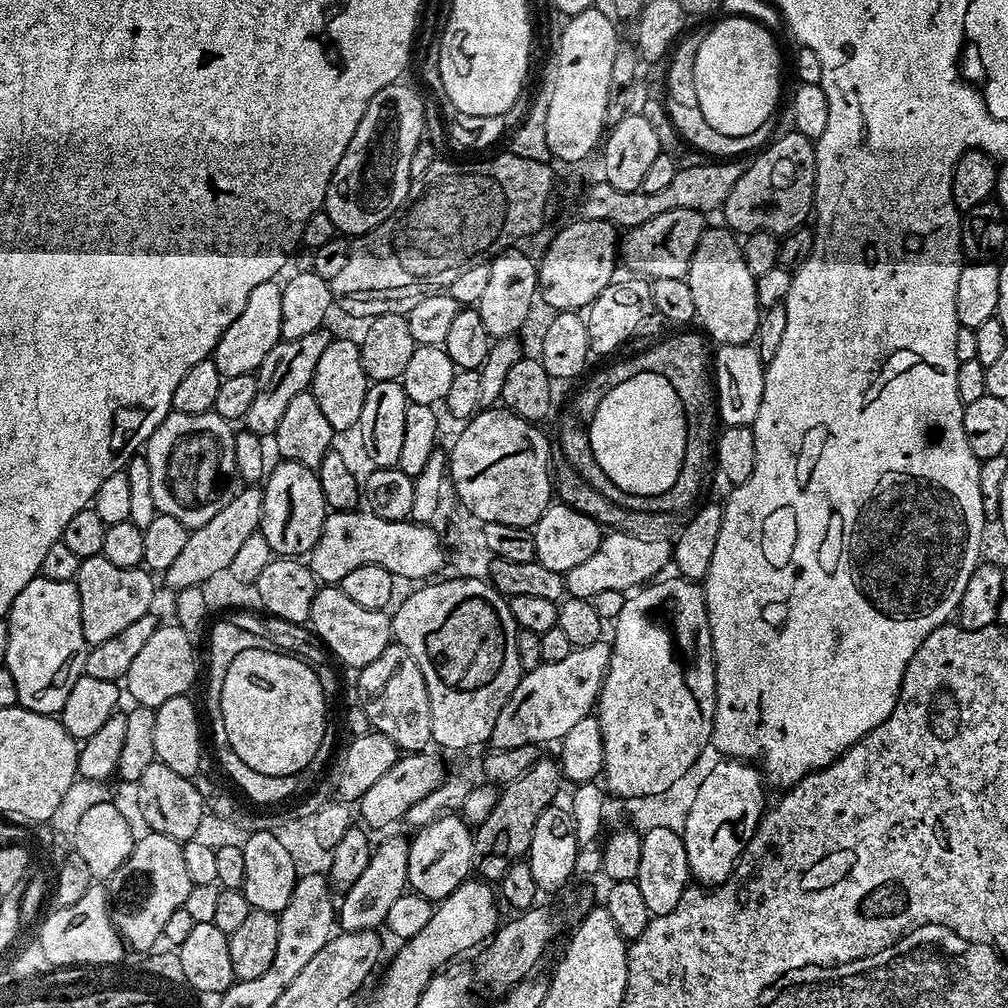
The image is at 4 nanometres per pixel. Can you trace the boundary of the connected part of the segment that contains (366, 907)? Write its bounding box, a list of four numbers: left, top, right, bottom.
[338,836,410,932]

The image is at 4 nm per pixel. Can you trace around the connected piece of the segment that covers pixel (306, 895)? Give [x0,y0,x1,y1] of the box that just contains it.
[266,873,336,989]

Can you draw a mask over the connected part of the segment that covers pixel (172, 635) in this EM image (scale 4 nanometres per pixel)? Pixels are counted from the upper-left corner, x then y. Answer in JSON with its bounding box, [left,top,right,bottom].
[126,622,196,709]

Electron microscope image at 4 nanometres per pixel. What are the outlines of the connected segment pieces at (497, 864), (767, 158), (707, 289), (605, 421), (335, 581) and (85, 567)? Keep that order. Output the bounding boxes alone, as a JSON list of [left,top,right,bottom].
[[472,758,562,877],[723,130,816,238],[686,227,762,345],[586,373,687,496],[306,510,392,585],[74,555,156,645]]

